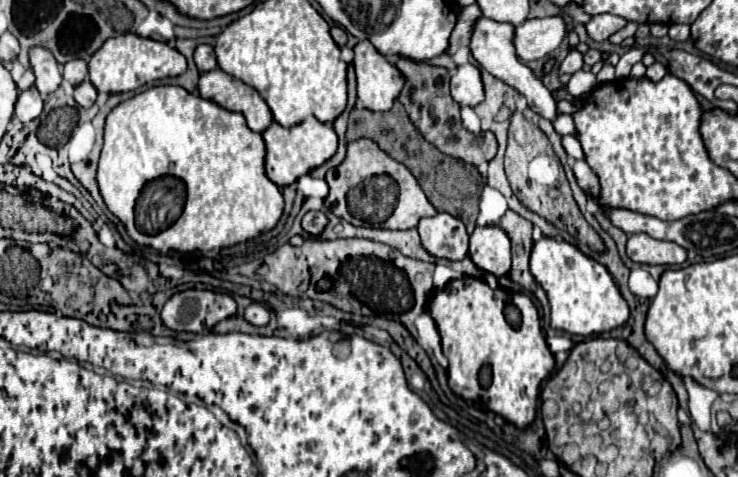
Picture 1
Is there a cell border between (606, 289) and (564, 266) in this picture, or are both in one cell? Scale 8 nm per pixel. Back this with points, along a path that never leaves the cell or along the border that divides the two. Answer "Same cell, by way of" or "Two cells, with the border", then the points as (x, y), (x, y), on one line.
Same cell, by way of (581, 282)

